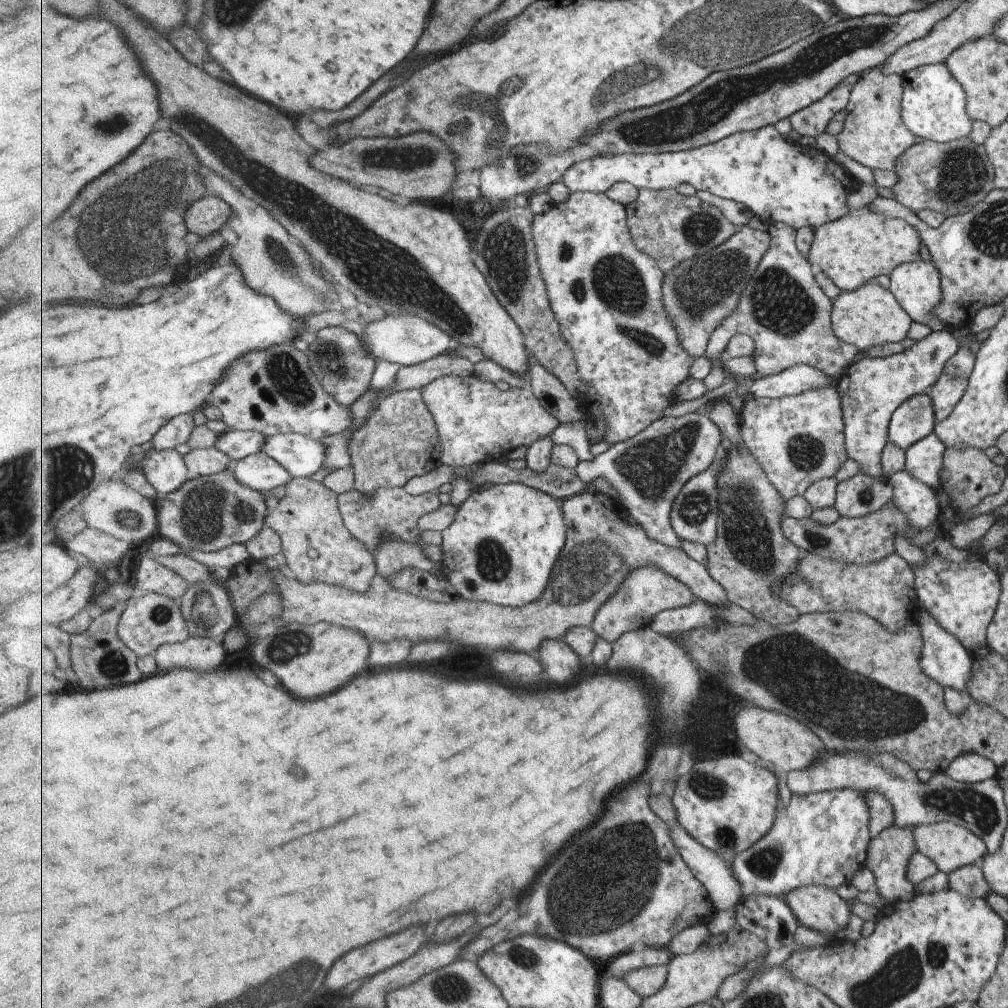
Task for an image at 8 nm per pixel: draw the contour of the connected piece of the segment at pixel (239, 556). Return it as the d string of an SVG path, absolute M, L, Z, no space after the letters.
M237 543L215 552L185 550L185 554L203 563L211 572L215 572L216 568L228 568L233 572L237 565L251 559L246 543Z

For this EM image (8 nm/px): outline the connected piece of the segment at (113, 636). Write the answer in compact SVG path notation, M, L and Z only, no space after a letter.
M107 609L95 615L94 621L81 634L70 635L70 657L72 676L77 688L92 691L114 686L130 685L141 681L145 676L139 668L138 654L127 646L119 636L118 628L122 620L122 610Z

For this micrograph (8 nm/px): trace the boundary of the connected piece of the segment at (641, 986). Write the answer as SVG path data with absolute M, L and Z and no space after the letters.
M652 965L631 971L625 976L625 981L643 998L657 994L669 978L669 966Z

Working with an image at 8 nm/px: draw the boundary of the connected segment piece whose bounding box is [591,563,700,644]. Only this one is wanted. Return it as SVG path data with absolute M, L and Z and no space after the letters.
M655 563L646 564L632 570L626 576L616 595L599 607L591 627L598 636L602 636L614 644L626 632L651 626L654 616L661 611L678 609L679 607L686 607L689 604L693 604L695 597L700 597L698 591L699 589L696 587L675 578Z

